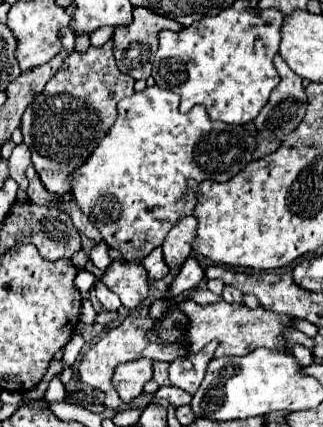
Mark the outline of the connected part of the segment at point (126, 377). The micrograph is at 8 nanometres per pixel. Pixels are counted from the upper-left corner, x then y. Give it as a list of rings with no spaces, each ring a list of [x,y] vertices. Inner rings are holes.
[[[136,359],[128,363],[120,363],[114,371],[112,383],[124,403],[130,403],[134,397],[138,397],[144,389],[144,385],[152,379],[154,361],[152,359]]]

